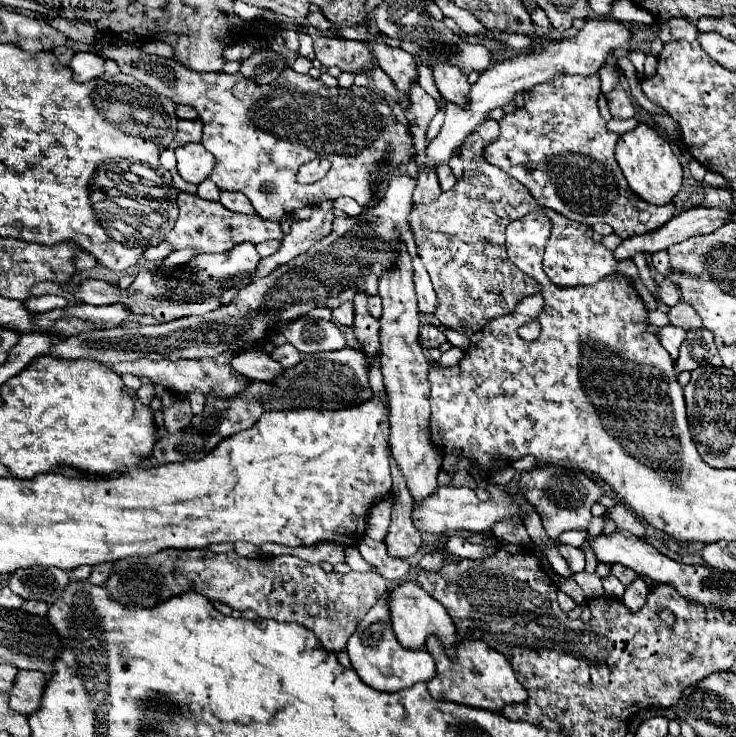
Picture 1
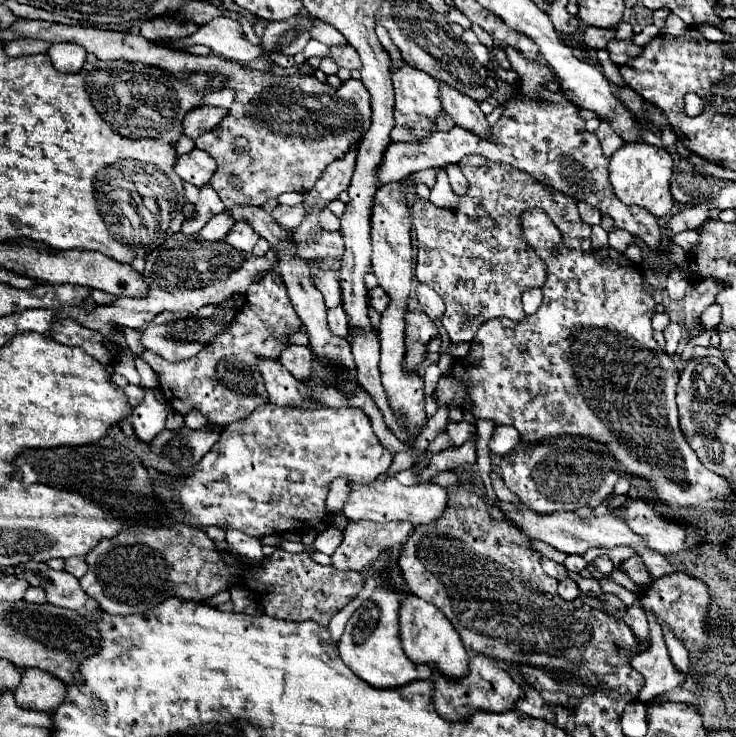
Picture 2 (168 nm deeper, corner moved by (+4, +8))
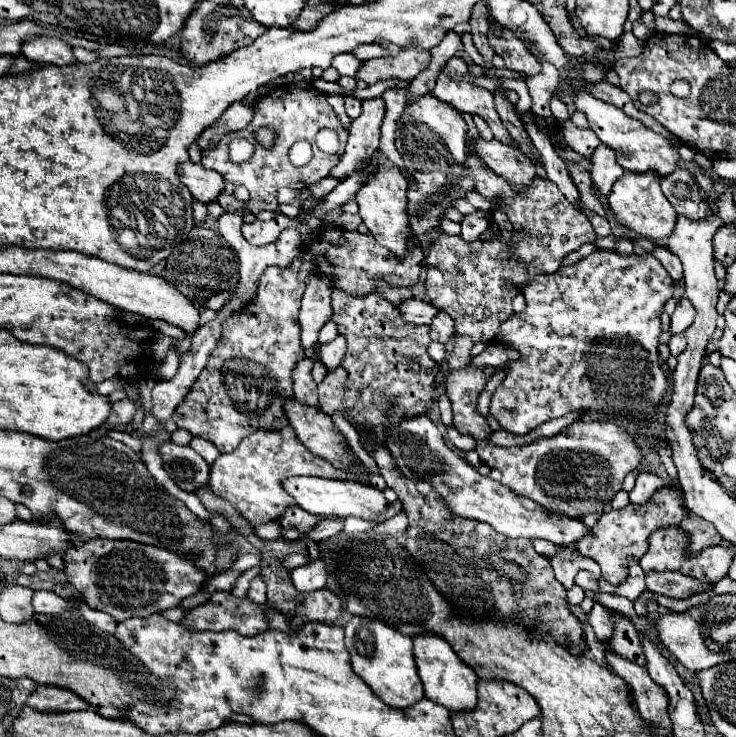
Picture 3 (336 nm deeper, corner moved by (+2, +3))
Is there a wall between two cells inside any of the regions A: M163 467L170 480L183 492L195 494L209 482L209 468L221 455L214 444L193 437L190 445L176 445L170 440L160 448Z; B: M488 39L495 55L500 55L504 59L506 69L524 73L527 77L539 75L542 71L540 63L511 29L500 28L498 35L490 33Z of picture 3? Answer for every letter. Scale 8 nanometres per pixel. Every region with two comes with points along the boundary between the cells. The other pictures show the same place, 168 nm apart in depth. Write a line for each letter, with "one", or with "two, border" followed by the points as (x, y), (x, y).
A: two, border (189, 446), (203, 459), (208, 468)
B: one

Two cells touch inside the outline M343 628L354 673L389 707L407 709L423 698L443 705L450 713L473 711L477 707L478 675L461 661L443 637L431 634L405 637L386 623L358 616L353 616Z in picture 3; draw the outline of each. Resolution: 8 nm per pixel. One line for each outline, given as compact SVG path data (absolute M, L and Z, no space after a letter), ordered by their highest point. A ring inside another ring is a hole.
M353 616L346 626L345 647L351 658L351 667L366 686L394 709L407 709L424 698L424 688L418 675L413 653L413 640L405 637L386 623Z
M415 635L413 640L413 653L420 676L424 698L443 705L449 712L473 711L477 707L478 675L474 669L462 662L460 657L450 648L449 643L438 635Z

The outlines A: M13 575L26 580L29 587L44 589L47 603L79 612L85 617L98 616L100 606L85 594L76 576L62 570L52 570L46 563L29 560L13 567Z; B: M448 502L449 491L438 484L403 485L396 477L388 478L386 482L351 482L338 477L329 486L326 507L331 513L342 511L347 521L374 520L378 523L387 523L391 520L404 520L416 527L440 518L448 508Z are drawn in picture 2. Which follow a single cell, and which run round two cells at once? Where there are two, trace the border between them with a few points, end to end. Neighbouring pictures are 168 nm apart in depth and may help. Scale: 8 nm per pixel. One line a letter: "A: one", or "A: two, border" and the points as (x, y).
A: one
B: two, border (352, 482), (350, 484), (351, 491), (343, 503), (342, 510)

